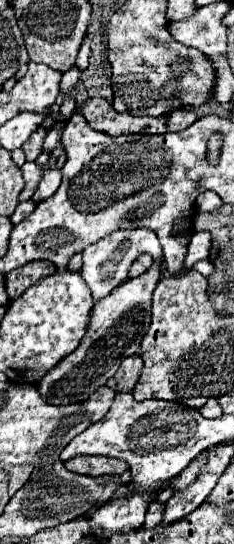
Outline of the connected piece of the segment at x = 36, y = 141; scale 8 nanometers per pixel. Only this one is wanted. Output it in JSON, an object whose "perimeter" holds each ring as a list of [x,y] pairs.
{"perimeter":[[[40,126],[40,130],[36,130],[36,132],[28,138],[28,142],[22,146],[22,150],[24,150],[24,154],[26,154],[26,160],[32,162],[32,160],[36,160],[36,158],[40,156],[44,136],[46,136],[46,130]]]}

